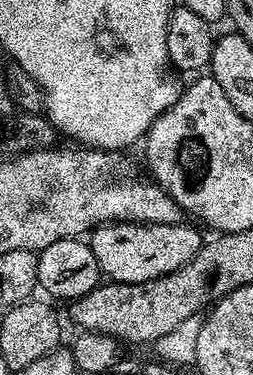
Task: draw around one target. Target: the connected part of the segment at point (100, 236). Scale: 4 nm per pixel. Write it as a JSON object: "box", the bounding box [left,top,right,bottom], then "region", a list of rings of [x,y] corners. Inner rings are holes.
{"box":[88,222,203,283],"region":[[[184,222],[162,223],[106,223],[88,236],[89,248],[95,253],[102,276],[115,283],[142,283],[163,277],[191,261],[203,246],[198,228],[185,227]]]}

